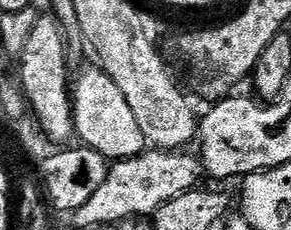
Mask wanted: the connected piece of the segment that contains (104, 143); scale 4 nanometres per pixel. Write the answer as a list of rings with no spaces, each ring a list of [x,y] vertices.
[[[94,67],[83,70],[78,77],[76,74],[71,92],[75,133],[79,141],[81,137],[80,144],[84,148],[99,151],[99,155],[103,155],[110,163],[126,161],[146,152],[147,139],[139,129],[139,123],[127,103],[127,98],[123,96],[123,91],[119,91],[115,79],[111,79],[111,75],[107,75],[104,69]]]

